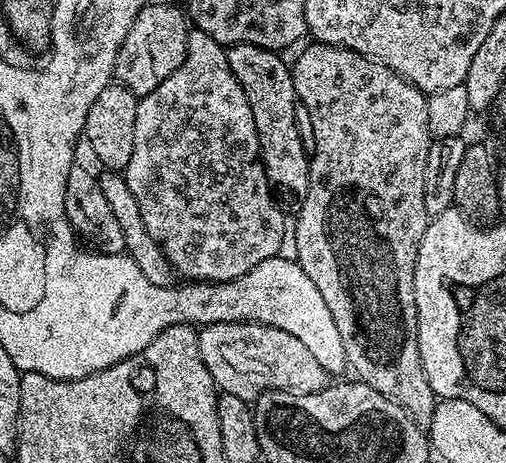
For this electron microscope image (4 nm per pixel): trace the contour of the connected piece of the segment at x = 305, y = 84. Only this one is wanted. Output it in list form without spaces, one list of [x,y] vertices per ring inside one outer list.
[[[311,44],[291,63],[290,69],[299,105],[308,113],[306,126],[312,129],[310,134],[310,157],[308,171],[310,172],[310,188],[306,188],[306,204],[295,215],[297,224],[297,244],[299,262],[302,272],[314,280],[322,300],[326,300],[326,308],[330,308],[330,316],[334,316],[334,324],[338,324],[338,332],[342,335],[342,348],[346,348],[348,365],[351,373],[359,381],[365,382],[374,392],[384,394],[394,404],[403,408],[421,428],[428,428],[431,417],[434,416],[437,397],[430,388],[430,380],[426,380],[426,372],[422,368],[422,356],[418,352],[418,308],[414,300],[414,264],[418,260],[418,244],[422,244],[422,232],[426,232],[430,221],[426,212],[426,196],[424,181],[426,180],[426,156],[433,144],[432,133],[428,127],[428,100],[426,95],[414,84],[407,82],[398,72],[388,66],[375,62],[372,58],[362,56],[353,50],[342,46],[325,46]]]

